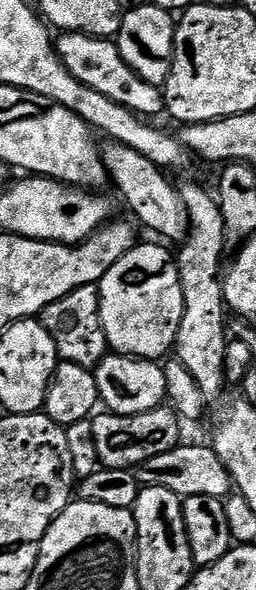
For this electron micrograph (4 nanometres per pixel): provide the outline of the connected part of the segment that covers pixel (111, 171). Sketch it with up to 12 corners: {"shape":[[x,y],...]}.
{"shape":[[101,148],[109,182],[133,218],[185,240],[186,208],[167,172],[136,149]]}

